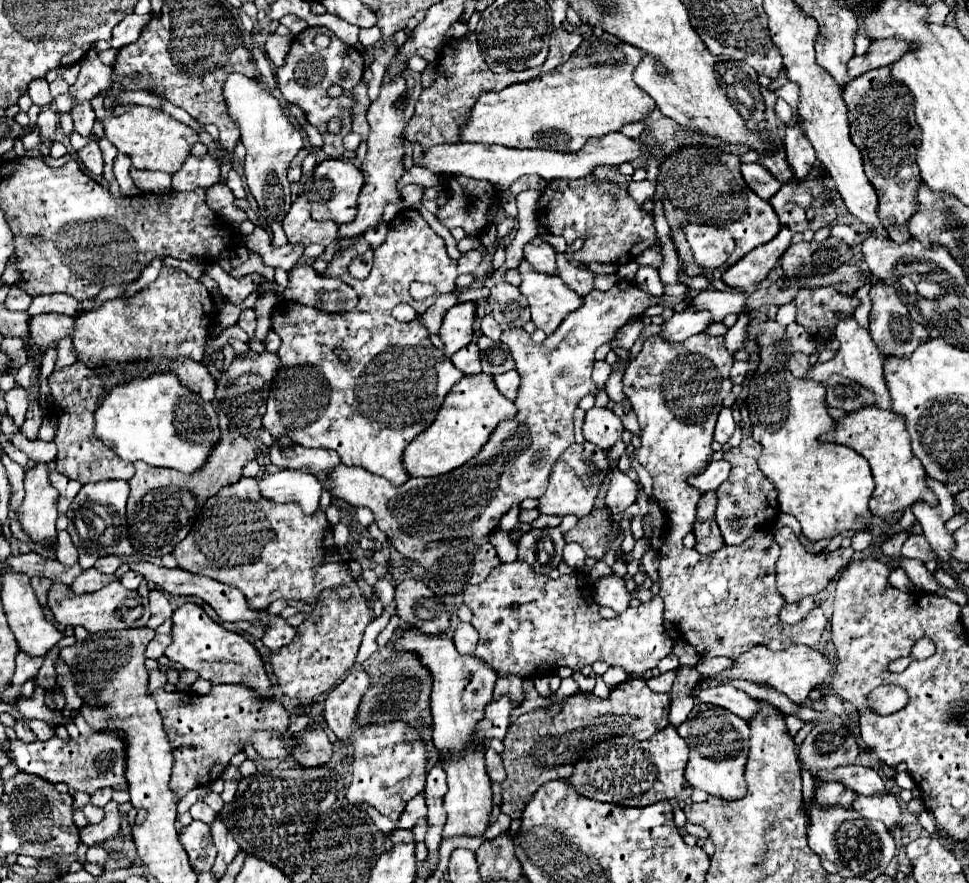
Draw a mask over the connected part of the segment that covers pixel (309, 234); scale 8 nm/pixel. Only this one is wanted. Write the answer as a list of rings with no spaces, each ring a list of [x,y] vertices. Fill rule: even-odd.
[[[299,197],[283,219],[283,231],[289,239],[289,243],[297,243],[297,245],[319,243],[319,245],[327,247],[337,235],[337,223],[313,221],[309,215],[309,209],[311,207],[309,207],[307,199]]]

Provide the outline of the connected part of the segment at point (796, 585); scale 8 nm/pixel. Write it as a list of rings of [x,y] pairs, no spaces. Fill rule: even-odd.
[[[781,527],[775,535],[775,541],[781,547],[781,555],[777,559],[777,589],[781,591],[781,595],[785,595],[787,603],[799,601],[807,595],[817,595],[821,589],[827,587],[827,583],[837,575],[839,569],[847,567],[851,557],[853,557],[853,549],[835,549],[833,553],[809,553],[797,539],[797,535],[793,533],[791,527]]]

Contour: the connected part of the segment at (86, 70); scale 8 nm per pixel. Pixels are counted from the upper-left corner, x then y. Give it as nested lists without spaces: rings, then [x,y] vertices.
[[[91,49],[83,57],[80,65],[81,70],[77,81],[70,86],[69,93],[59,95],[55,99],[55,107],[59,113],[69,113],[73,105],[89,101],[95,95],[109,91],[113,85],[113,67],[101,63],[95,49]]]

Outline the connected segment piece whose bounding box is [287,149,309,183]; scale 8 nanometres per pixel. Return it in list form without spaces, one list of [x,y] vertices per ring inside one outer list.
[[[303,149],[303,151],[299,151],[299,155],[291,161],[291,167],[289,167],[289,175],[287,175],[287,179],[289,179],[289,183],[295,183],[295,181],[299,181],[301,179],[301,163],[303,163],[303,159],[307,157],[307,149]]]

